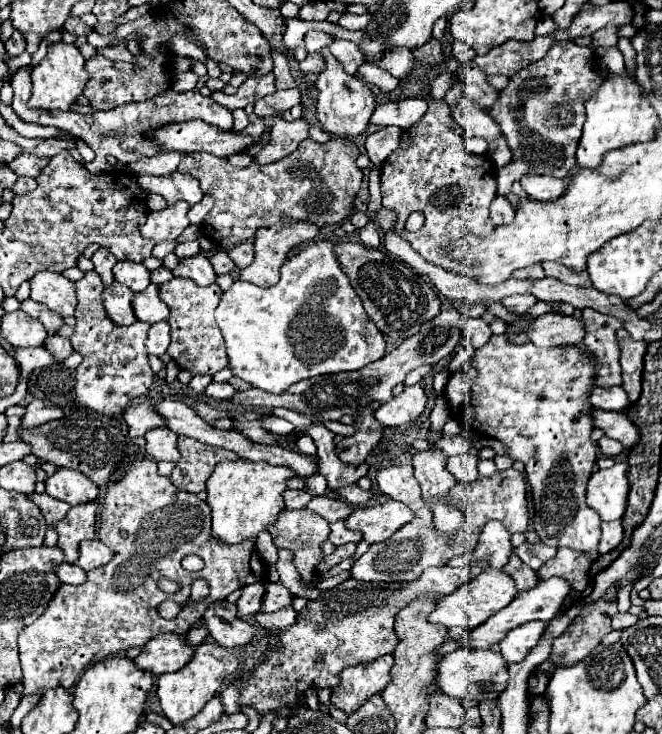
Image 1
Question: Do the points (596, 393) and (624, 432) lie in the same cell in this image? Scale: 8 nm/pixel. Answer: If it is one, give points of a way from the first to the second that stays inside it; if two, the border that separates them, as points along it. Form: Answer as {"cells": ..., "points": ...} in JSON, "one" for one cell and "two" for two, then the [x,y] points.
{"cells":"two","points":[[592,409],[601,409],[613,412],[625,412]]}

